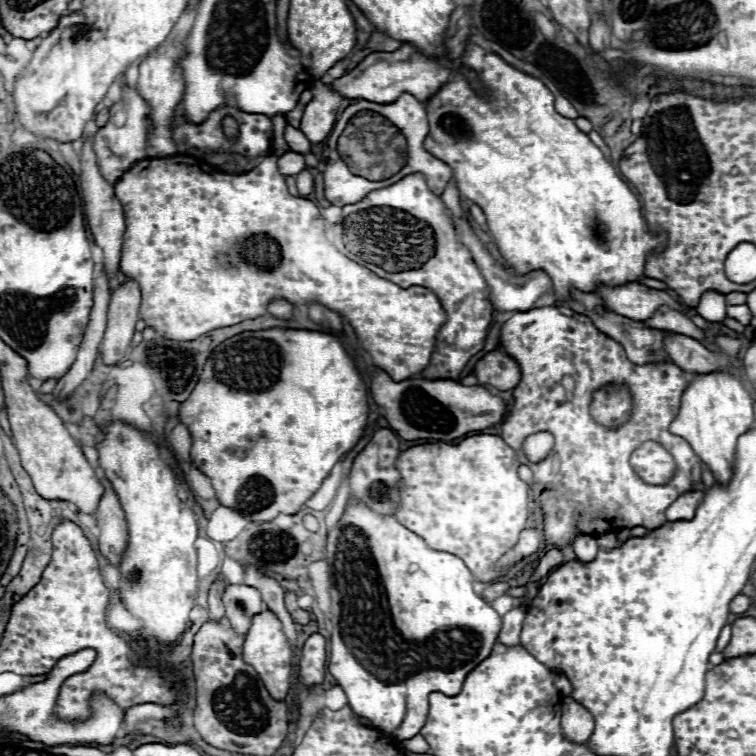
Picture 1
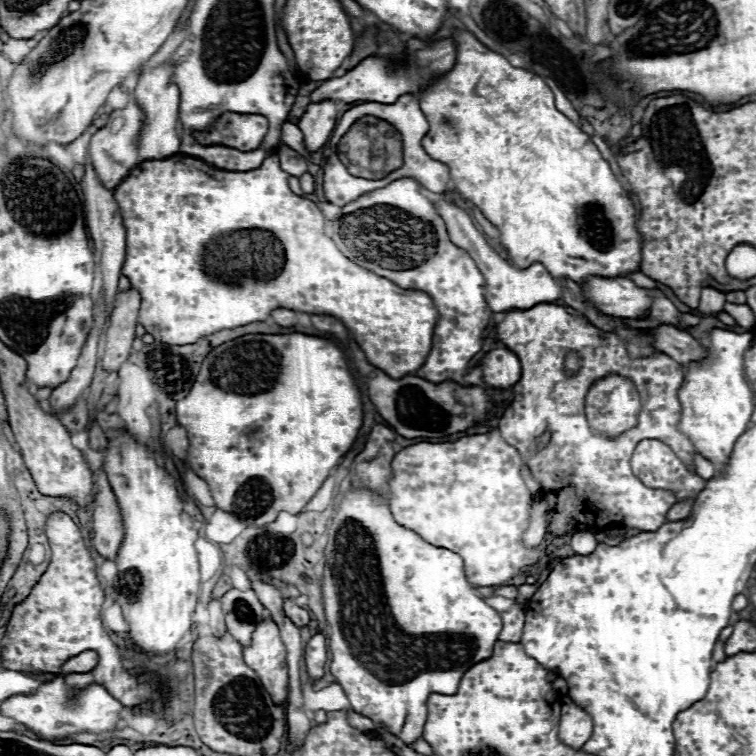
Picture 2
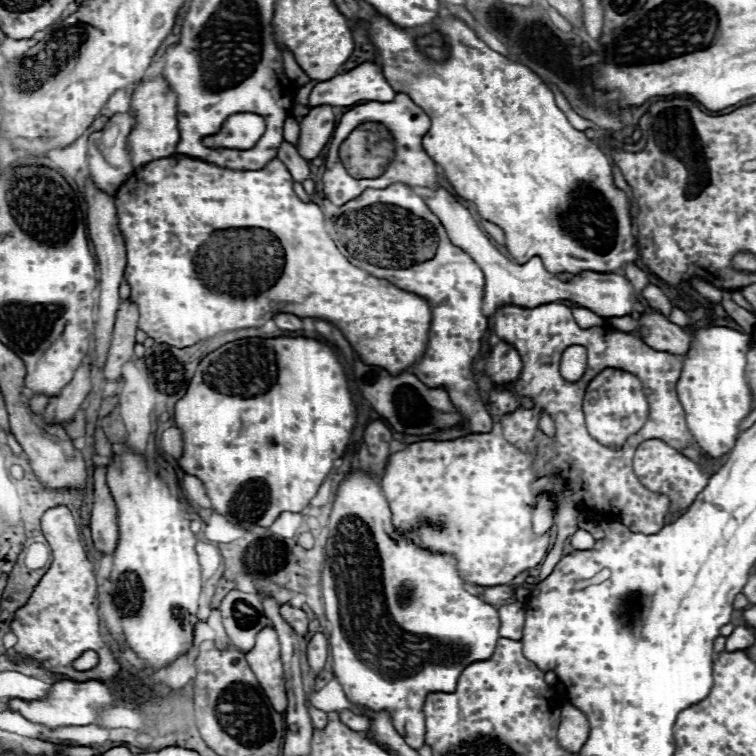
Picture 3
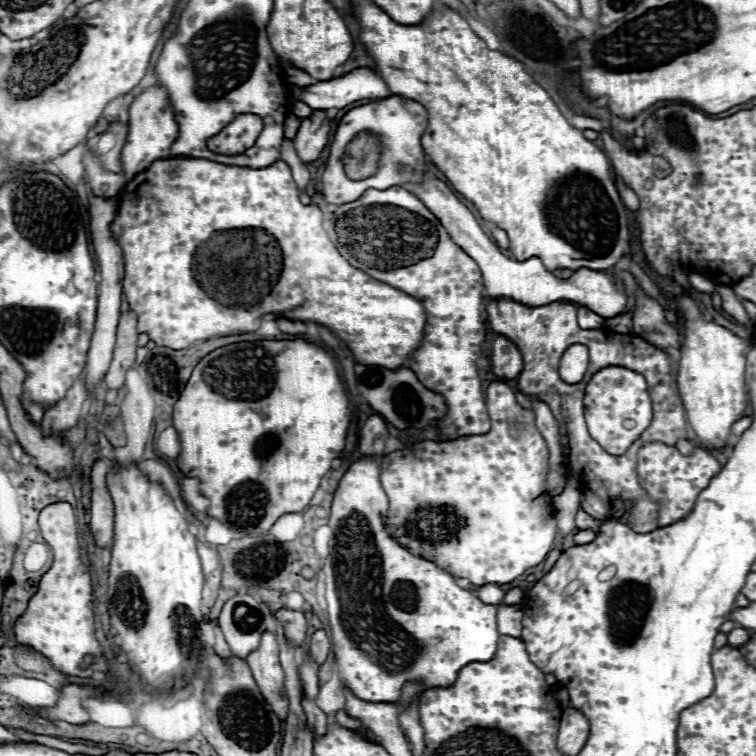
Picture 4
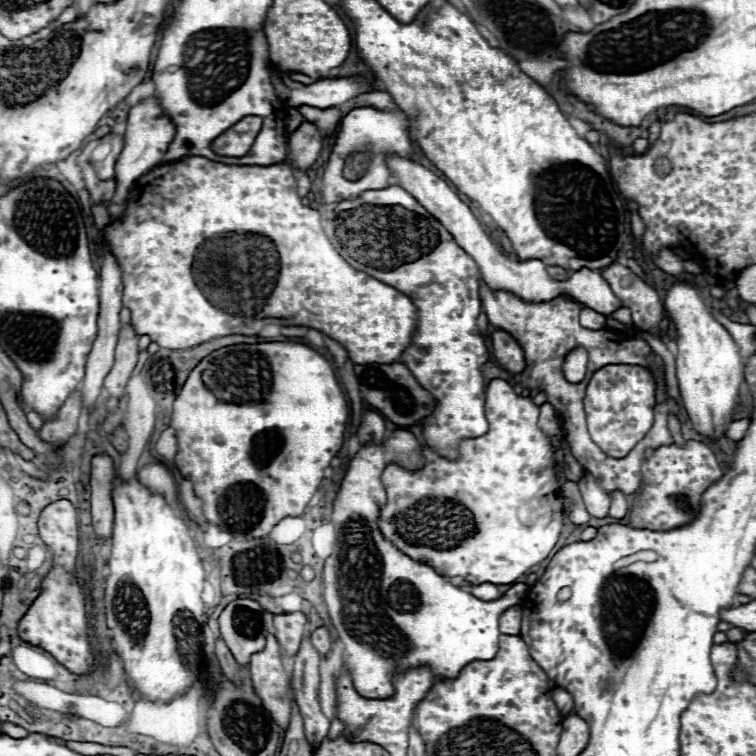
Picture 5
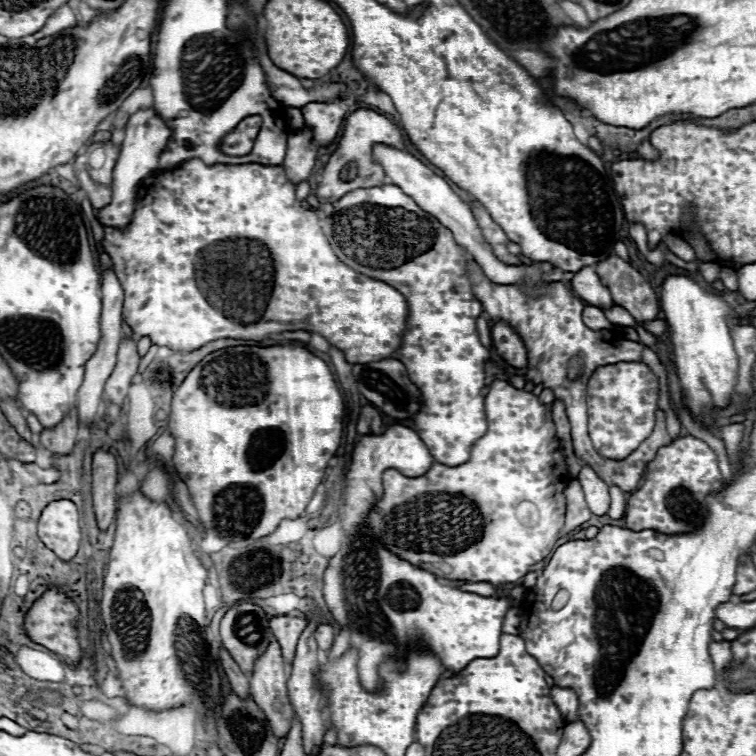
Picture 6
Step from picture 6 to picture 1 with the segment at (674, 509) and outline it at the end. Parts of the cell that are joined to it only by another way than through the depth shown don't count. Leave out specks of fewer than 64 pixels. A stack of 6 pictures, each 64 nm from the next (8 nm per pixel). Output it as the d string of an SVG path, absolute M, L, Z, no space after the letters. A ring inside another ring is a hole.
M654 442L640 444L634 450L630 464L638 472L638 476L646 480L646 484L668 484L676 468L670 452L666 452L666 448Z

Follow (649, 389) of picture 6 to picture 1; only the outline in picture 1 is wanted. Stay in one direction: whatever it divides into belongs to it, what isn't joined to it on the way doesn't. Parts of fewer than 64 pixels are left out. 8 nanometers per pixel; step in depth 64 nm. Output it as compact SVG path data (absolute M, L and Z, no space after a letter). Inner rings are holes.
M608 384L592 394L590 416L604 428L620 428L632 416L632 396L622 384Z

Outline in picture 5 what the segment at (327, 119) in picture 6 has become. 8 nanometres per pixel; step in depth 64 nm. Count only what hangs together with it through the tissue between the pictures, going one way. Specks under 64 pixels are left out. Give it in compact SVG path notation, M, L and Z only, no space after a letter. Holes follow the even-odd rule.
M300 106L298 110L304 116L304 120L316 124L318 130L324 136L330 136L336 130L336 126L338 126L338 122L342 118L338 108L306 108L306 106Z

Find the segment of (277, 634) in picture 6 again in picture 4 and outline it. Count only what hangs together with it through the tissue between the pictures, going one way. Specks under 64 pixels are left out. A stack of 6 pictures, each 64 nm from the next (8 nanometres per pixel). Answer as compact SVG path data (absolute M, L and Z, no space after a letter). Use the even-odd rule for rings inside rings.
M278 610L278 612L274 612L274 616L282 624L286 640L290 640L292 646L302 646L306 640L306 616L304 616L304 612Z

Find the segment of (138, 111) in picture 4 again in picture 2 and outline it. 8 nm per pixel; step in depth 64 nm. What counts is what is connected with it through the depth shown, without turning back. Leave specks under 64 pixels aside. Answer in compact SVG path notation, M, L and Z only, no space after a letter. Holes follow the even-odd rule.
M168 62L162 66L142 72L138 78L138 86L134 90L134 100L144 112L144 124L142 132L138 134L138 160L162 160L170 158L180 148L180 136L178 136L178 102L180 102L180 90L170 80L172 68Z

